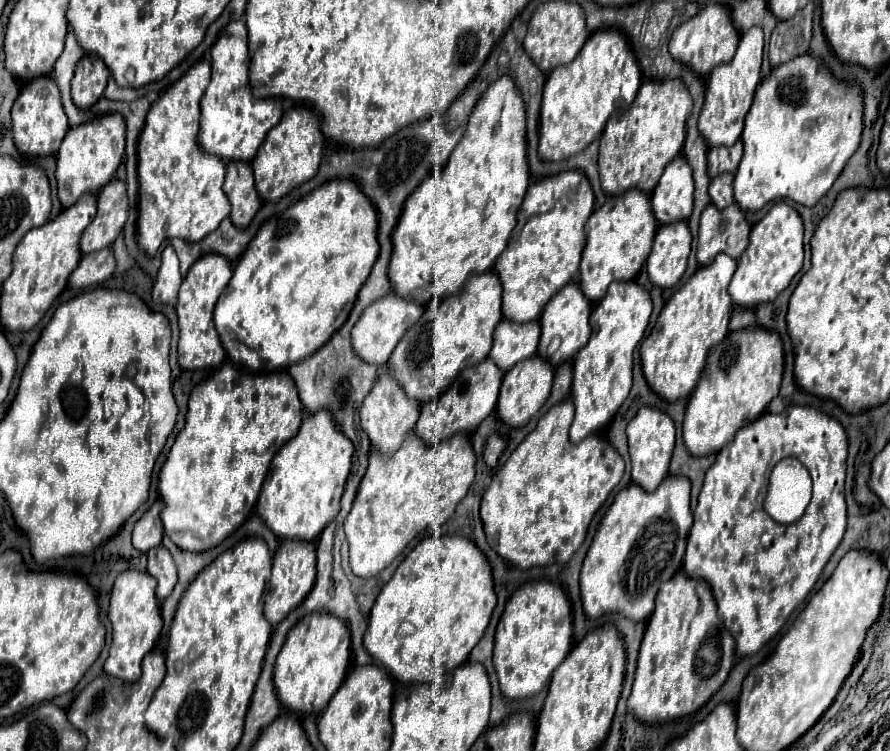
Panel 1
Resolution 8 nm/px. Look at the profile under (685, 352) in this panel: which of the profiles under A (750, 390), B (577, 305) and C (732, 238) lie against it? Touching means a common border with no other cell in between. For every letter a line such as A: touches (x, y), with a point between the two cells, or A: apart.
A: touches (704, 363)
B: apart
C: touches (717, 255)

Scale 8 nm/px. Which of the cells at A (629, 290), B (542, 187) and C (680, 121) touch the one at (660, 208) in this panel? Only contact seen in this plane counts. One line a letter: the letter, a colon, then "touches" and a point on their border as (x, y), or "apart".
A: apart
B: apart
C: touches (663, 171)

